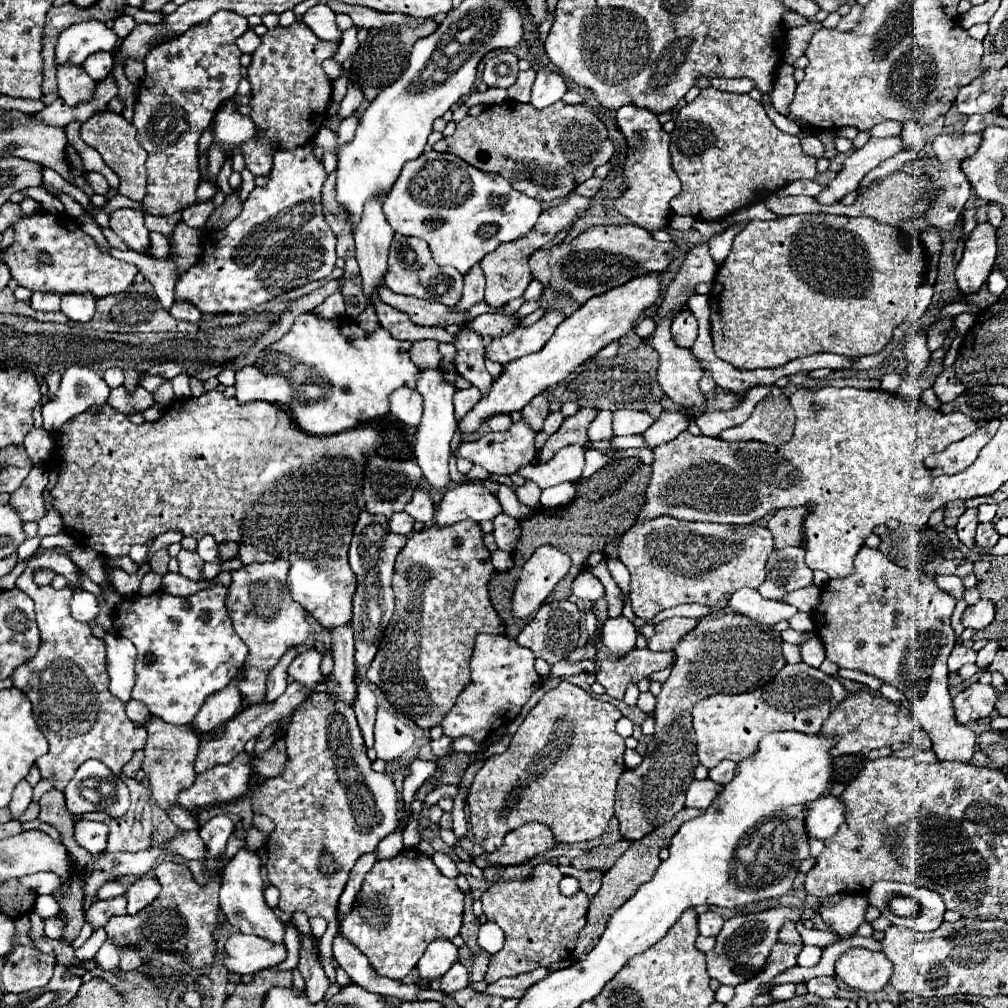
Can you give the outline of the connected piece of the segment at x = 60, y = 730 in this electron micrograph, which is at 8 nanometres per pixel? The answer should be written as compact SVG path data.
M39 548L31 556L15 586L35 603L35 620L41 630L41 646L33 662L19 666L11 678L15 680L15 686L31 700L37 726L49 740L49 754L37 760L37 768L41 776L51 780L57 790L65 790L75 770L91 758L103 762L113 774L121 774L121 768L131 760L133 752L145 746L147 730L137 728L125 714L125 702L109 692L105 640L95 636L89 624L71 618L71 590L55 590L53 586L38 586L34 582L35 572L45 568L63 574L73 590L79 588L79 568L65 554L53 548Z

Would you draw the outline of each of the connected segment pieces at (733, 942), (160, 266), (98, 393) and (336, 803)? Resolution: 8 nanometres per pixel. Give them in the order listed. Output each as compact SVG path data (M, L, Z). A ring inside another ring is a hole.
M771 908L765 912L755 912L755 914L737 914L729 918L717 936L715 948L705 954L707 960L707 974L709 978L719 980L721 984L737 986L753 976L757 976L767 962L771 946L777 942L777 932L779 928L787 922L799 922L801 920L801 910L799 908Z
M111 248L109 254L137 264L137 268L145 276L145 280L149 280L153 284L163 308L165 310L171 308L171 304L175 302L175 284L179 278L179 270L173 260L157 260L147 254L139 254L133 250L117 250L117 248Z
M69 366L63 372L61 386L53 400L43 404L43 428L47 432L53 432L71 416L89 410L99 414L101 406L109 398L109 392L109 386L95 370L85 366Z
M323 692L309 696L307 702L299 704L299 708L293 712L285 734L285 744L289 758L285 770L275 778L267 778L255 790L251 796L251 806L253 812L265 814L275 822L275 830L267 840L267 878L281 892L279 910L289 914L305 912L309 918L321 916L327 920L327 930L318 940L319 960L330 982L335 982L336 974L331 960L332 942L339 928L335 920L337 898L341 896L341 890L345 888L357 858L373 852L377 844L397 828L399 798L393 780L387 774L377 774L371 770L371 760L365 754L365 740L357 726L353 708L341 706L341 702L335 702L335 698L329 698Z

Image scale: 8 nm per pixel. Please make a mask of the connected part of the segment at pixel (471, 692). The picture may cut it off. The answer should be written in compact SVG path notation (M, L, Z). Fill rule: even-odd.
M479 634L471 658L471 682L465 686L445 720L443 734L449 738L471 736L475 742L485 740L503 722L513 722L531 694L543 684L543 678L533 668L535 656L507 636Z

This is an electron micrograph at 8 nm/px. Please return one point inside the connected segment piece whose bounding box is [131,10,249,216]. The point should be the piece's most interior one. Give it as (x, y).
(188, 78)

